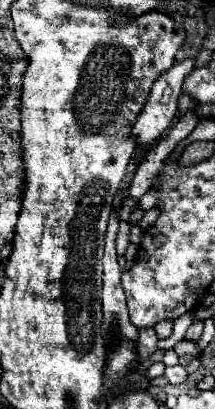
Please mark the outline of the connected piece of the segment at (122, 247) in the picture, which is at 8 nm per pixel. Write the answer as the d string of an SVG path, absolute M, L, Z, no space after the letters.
M122 222L118 236L116 236L116 250L118 254L126 254L126 248L130 244L130 222Z

